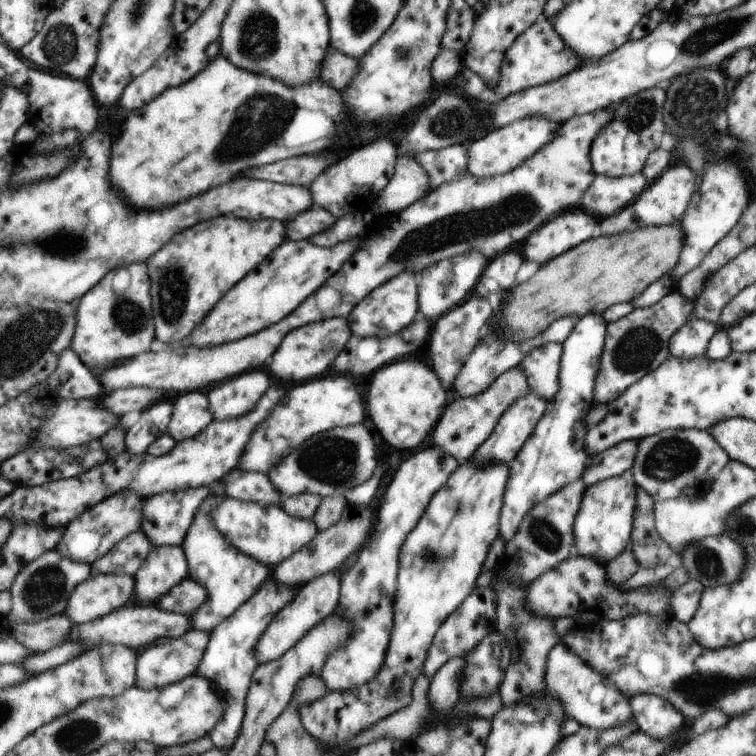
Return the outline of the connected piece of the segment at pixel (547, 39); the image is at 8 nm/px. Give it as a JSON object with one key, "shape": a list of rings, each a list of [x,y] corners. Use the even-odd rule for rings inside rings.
{"shape":[[[541,16],[525,33],[519,34],[517,40],[506,50],[505,58],[500,66],[499,78],[494,87],[491,87],[482,76],[465,66],[461,67],[454,78],[457,86],[461,87],[463,92],[473,100],[483,101],[492,106],[505,100],[510,94],[557,81],[558,78],[577,70],[581,65],[584,66],[584,62],[580,61],[580,56],[563,42],[558,31],[545,17]]]}

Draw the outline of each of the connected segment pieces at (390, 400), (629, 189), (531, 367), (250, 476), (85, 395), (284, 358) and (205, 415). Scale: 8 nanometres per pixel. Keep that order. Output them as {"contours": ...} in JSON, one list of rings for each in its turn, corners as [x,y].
{"contours":[[[[395,361],[382,366],[373,374],[367,392],[367,416],[373,424],[383,446],[395,450],[415,450],[423,444],[425,436],[434,430],[443,412],[447,394],[435,373],[427,370],[421,362]]],[[[640,172],[624,177],[595,175],[578,206],[599,218],[610,217],[625,209],[648,187],[646,178]]],[[[547,343],[531,349],[519,366],[525,372],[528,388],[549,403],[558,393],[558,370],[561,368],[562,345]]],[[[235,468],[226,473],[219,484],[225,497],[251,501],[263,505],[281,505],[282,497],[275,490],[267,474],[255,471],[240,471]]],[[[72,348],[63,351],[58,369],[47,382],[56,396],[63,399],[99,399],[108,393],[107,388]]],[[[333,317],[332,319],[323,319],[309,325],[293,329],[282,338],[279,346],[279,354],[275,358],[271,356],[271,376],[281,382],[305,382],[309,378],[317,378],[325,372],[329,372],[334,357],[337,357],[339,351],[345,348],[346,342],[351,335],[348,322],[343,317]]],[[[186,392],[172,400],[172,413],[165,434],[176,443],[193,438],[213,420],[204,392]]]]}

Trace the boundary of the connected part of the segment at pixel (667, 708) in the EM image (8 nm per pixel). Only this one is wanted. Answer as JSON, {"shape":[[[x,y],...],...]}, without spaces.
{"shape":[[[635,695],[630,698],[629,703],[639,732],[655,741],[675,735],[687,726],[682,714],[658,696]]]}

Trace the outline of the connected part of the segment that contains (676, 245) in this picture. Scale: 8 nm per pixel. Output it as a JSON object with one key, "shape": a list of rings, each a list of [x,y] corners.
{"shape":[[[679,222],[658,227],[641,227],[634,232],[587,240],[583,242],[583,246],[575,246],[575,250],[567,250],[567,254],[559,254],[555,262],[543,264],[529,280],[511,288],[507,292],[507,302],[511,302],[511,306],[507,304],[503,306],[497,324],[503,326],[503,322],[507,322],[507,334],[511,334],[507,342],[519,343],[543,332],[555,318],[573,316],[573,319],[577,320],[586,314],[601,315],[602,311],[611,305],[631,302],[659,277],[665,276],[675,268],[683,246],[685,246],[685,232]]]}

